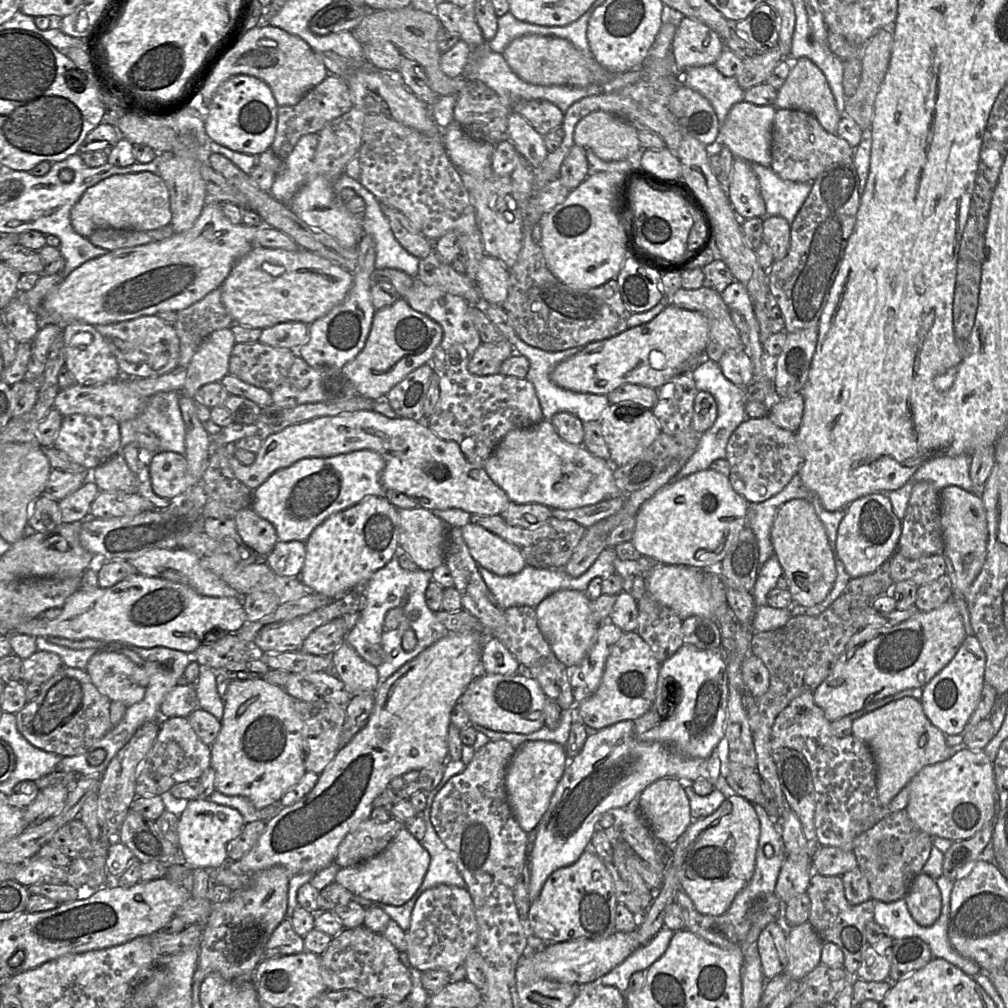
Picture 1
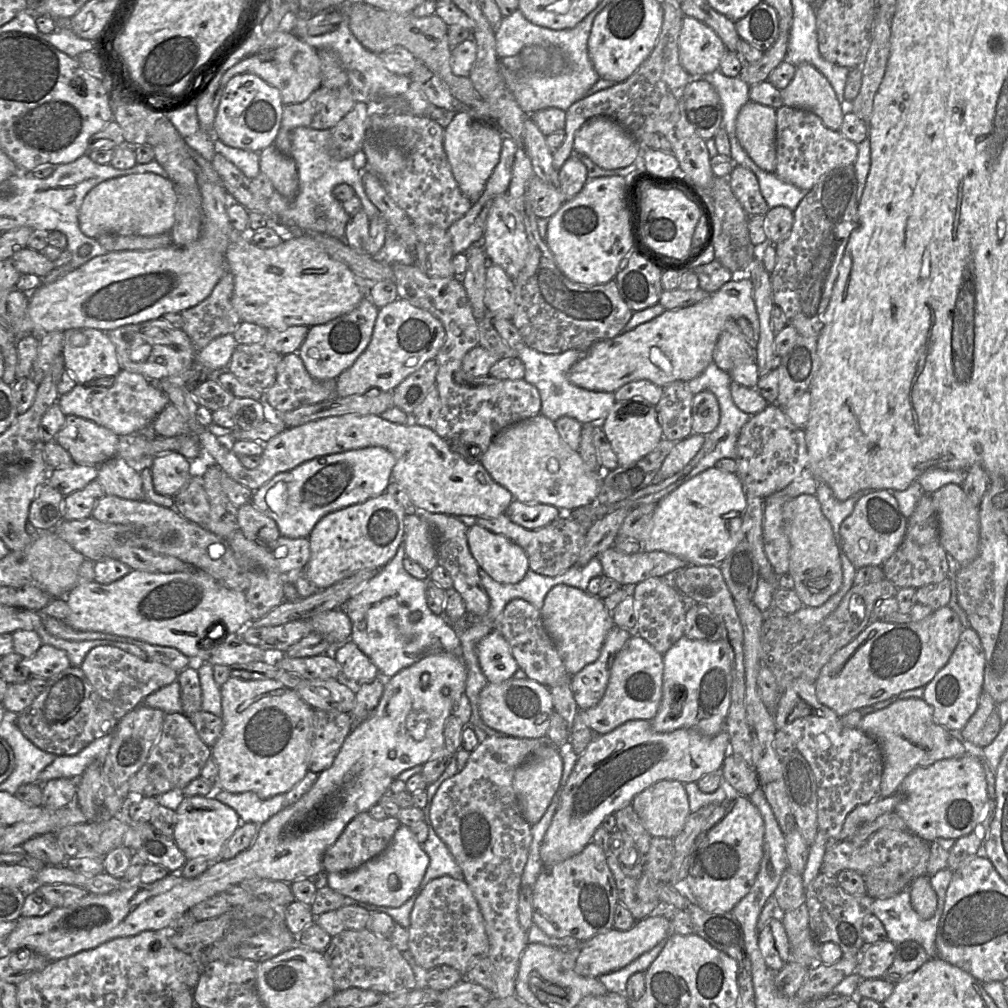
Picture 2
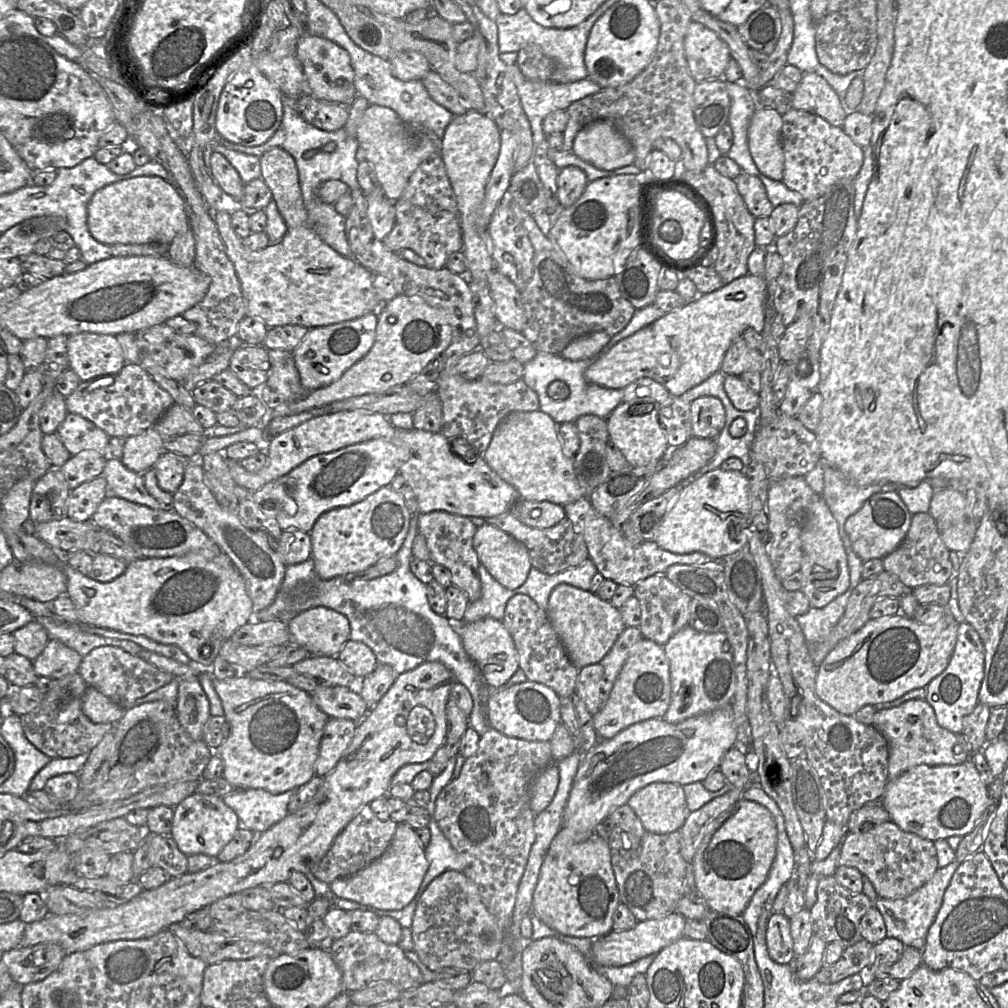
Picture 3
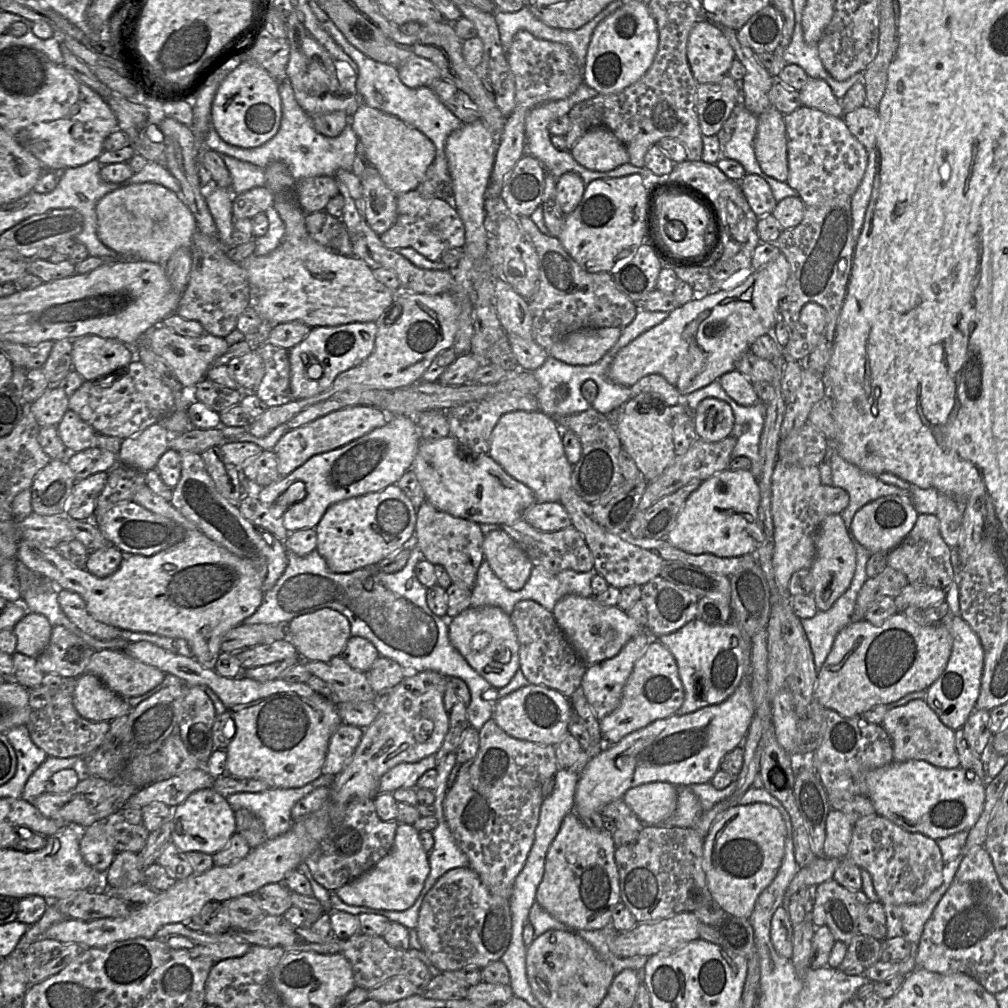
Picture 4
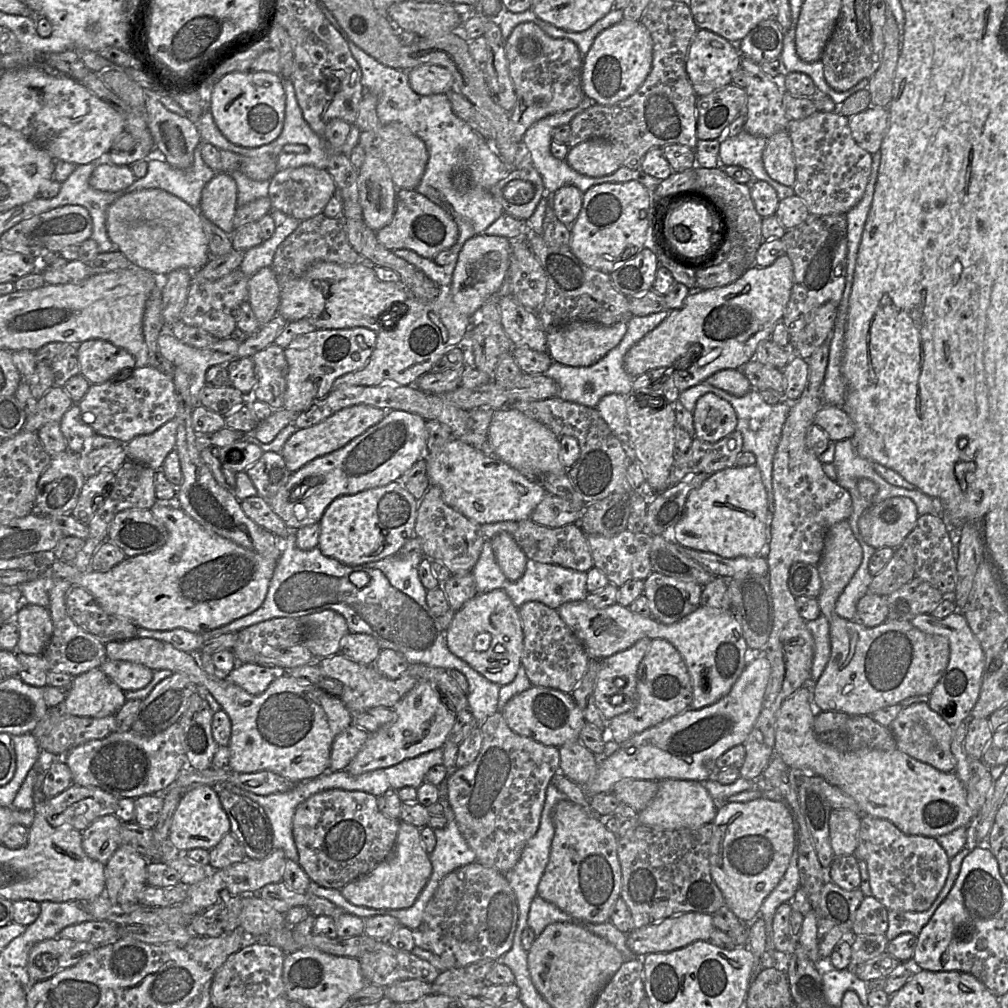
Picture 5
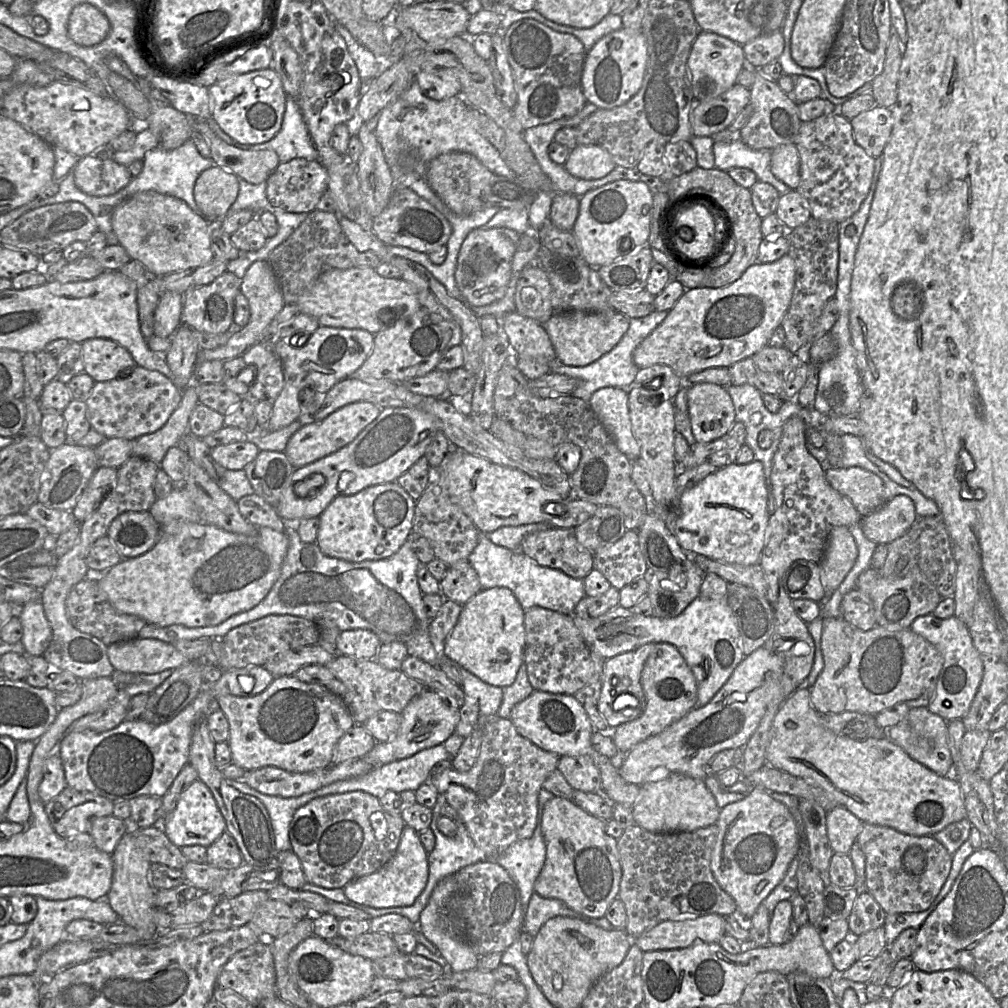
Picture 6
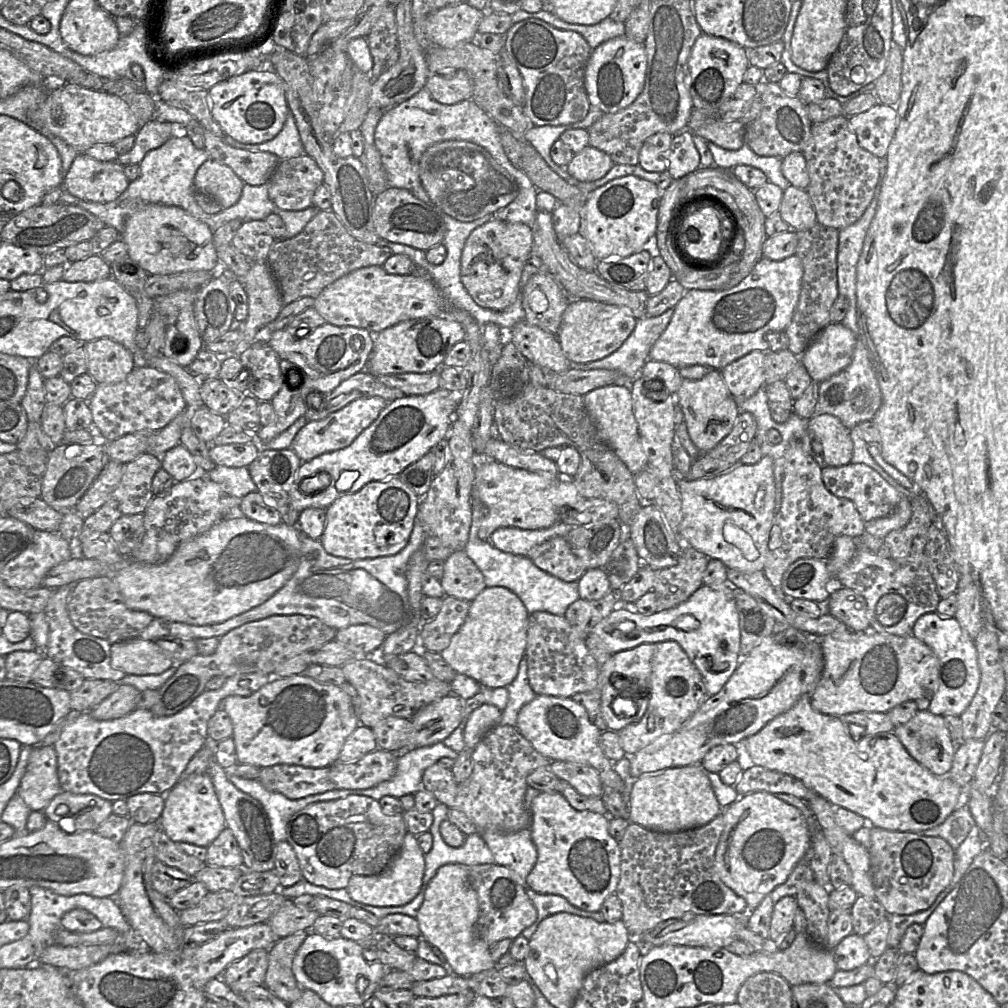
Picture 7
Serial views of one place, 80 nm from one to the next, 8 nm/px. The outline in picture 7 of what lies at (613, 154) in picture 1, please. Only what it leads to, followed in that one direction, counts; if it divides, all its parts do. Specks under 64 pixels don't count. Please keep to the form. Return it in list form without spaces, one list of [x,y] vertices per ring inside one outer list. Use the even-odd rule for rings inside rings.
[[[588,145],[573,155],[567,165],[567,172],[578,181],[591,182],[604,177],[613,165],[608,154]]]

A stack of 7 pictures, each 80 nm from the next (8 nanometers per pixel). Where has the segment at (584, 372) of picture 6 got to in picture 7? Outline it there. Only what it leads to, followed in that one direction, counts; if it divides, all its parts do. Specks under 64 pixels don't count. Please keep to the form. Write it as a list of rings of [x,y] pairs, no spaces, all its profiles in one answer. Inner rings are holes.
[[[670,308],[657,317],[643,317],[637,320],[633,332],[612,354],[588,362],[583,369],[610,369],[621,373],[624,378],[634,381],[648,360],[649,352],[669,324],[674,313]]]

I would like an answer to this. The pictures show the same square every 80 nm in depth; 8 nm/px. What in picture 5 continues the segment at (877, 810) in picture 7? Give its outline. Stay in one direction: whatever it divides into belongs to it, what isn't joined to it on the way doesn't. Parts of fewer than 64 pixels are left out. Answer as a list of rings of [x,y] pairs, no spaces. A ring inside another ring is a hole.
[[[804,685],[785,698],[778,710],[775,724],[775,753],[795,772],[808,772],[822,777],[829,784],[851,796],[863,815],[886,819],[908,835],[937,837],[952,830],[967,826],[973,819],[973,811],[967,804],[966,791],[960,779],[953,772],[942,772],[895,748],[884,751],[864,748],[842,752],[820,741],[814,731],[815,715],[821,710],[812,703],[811,686]]]

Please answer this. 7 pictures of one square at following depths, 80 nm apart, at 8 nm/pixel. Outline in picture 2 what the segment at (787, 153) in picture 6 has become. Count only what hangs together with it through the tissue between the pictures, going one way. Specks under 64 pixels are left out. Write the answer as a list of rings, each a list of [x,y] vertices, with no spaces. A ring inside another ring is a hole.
[[[749,101],[737,116],[736,136],[748,156],[766,172],[776,169],[776,109]]]

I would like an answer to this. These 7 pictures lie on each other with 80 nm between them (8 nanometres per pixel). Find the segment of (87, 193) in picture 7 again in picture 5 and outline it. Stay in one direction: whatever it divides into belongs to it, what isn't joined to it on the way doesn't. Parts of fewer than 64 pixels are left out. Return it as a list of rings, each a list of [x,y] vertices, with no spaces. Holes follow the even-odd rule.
[[[103,163],[93,170],[89,184],[99,191],[117,192],[130,186],[135,179],[129,166]]]

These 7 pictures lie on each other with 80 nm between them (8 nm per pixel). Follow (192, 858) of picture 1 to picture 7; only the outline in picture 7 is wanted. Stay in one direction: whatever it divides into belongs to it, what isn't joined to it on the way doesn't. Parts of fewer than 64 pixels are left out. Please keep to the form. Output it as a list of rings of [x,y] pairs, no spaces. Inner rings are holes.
[[[202,773],[179,780],[164,796],[164,808],[158,824],[175,843],[185,842],[207,848],[226,827],[210,776]]]

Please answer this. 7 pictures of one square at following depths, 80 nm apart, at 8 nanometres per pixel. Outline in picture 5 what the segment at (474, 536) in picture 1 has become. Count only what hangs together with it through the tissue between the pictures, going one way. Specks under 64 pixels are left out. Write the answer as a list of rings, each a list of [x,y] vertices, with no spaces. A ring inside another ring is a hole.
[[[502,532],[491,539],[491,544],[496,561],[505,577],[510,581],[520,579],[524,574],[528,558],[512,535]]]

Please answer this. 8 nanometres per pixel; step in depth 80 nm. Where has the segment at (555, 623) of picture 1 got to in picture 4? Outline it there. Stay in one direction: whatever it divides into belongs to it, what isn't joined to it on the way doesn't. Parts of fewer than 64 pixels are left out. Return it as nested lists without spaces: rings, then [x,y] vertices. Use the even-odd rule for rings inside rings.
[[[568,595],[560,599],[552,614],[566,639],[586,665],[612,658],[634,636],[646,631],[634,619],[617,606],[602,606],[593,596]]]

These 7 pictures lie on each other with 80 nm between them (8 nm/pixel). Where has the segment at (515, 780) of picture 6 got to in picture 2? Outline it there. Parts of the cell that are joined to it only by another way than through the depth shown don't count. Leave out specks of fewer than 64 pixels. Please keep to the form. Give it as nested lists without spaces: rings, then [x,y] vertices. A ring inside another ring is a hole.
[[[487,736],[486,739],[478,743],[476,748],[470,752],[468,761],[462,771],[456,773],[454,776],[445,780],[437,792],[435,793],[431,808],[430,808],[430,821],[432,826],[439,836],[439,838],[446,844],[455,861],[462,870],[464,881],[467,883],[471,889],[481,911],[481,914],[484,919],[485,930],[489,941],[489,949],[487,952],[487,957],[490,959],[493,968],[494,968],[494,979],[496,982],[496,987],[494,991],[491,991],[493,997],[495,998],[506,998],[516,994],[515,991],[515,982],[518,972],[518,966],[520,962],[520,957],[529,944],[527,941],[527,931],[525,931],[519,923],[518,920],[518,896],[519,890],[521,887],[521,879],[524,870],[524,866],[527,862],[529,847],[532,841],[531,835],[531,825],[525,820],[521,808],[513,787],[513,778],[515,771],[519,766],[521,766],[534,752],[535,749],[542,745],[551,745],[551,744],[540,744],[540,741],[536,741],[538,738],[518,738],[511,736]]]

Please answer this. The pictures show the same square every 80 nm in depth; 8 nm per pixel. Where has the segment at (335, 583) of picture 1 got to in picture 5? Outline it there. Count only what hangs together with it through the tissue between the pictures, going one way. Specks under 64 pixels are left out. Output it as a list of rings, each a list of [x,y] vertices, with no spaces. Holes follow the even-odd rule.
[[[400,481],[391,482],[382,487],[367,489],[354,495],[339,496],[327,507],[319,522],[318,547],[323,555],[349,566],[376,562],[395,555],[414,536],[418,503],[419,501],[408,492]]]

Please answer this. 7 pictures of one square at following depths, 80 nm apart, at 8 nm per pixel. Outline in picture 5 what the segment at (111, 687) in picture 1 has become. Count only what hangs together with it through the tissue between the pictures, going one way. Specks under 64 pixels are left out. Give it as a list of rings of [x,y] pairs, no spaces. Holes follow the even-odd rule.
[[[106,659],[99,669],[109,676],[122,691],[144,688],[153,677],[153,670],[129,661],[113,661]]]

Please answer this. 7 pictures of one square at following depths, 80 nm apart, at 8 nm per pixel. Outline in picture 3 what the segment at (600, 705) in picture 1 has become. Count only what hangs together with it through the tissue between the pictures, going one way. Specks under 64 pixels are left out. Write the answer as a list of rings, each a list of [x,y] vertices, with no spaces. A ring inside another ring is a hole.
[[[642,638],[630,651],[617,676],[606,705],[593,715],[595,731],[600,739],[611,739],[627,727],[652,718],[662,718],[671,701],[669,662],[663,645]]]

